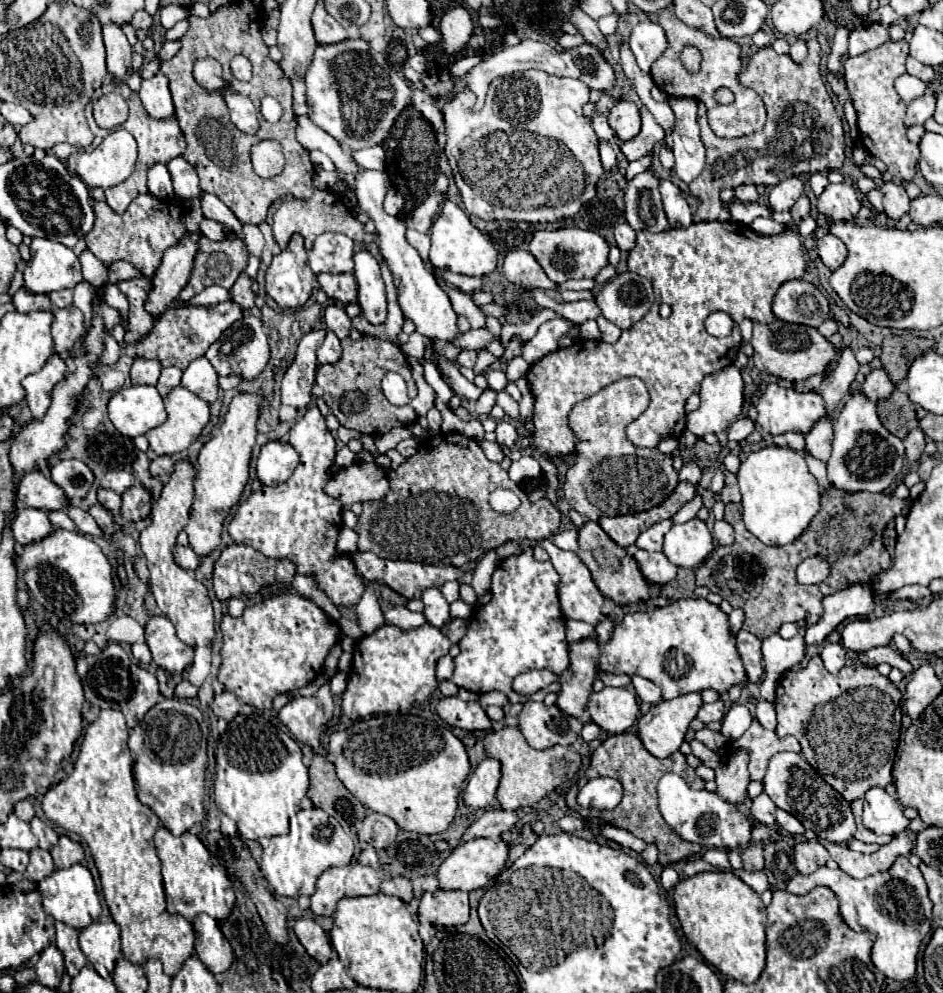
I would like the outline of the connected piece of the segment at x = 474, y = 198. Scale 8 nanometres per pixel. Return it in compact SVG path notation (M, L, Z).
M527 70L495 78L489 84L481 110L473 110L475 100L475 94L463 86L443 106L447 132L445 154L453 168L465 214L475 214L483 220L523 220L541 224L575 216L579 208L595 196L595 184L603 174L603 166L597 150L597 134L593 132L591 120L581 112L585 102L589 102L589 88L583 82L555 78L541 70Z

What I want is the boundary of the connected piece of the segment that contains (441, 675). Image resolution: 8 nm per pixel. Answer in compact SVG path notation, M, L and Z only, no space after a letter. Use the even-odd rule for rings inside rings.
M447 654L443 658L439 658L437 662L437 680L443 682L443 680L451 680L453 676L453 658Z

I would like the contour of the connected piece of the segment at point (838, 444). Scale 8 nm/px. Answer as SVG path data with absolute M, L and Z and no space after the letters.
M853 390L833 424L833 452L827 460L829 482L845 492L883 492L901 472L905 462L903 442L889 434L877 416L877 402L865 398L863 390Z

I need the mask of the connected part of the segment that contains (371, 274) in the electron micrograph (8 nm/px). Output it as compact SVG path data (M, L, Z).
M367 250L357 252L353 256L353 262L355 262L353 274L359 288L359 306L363 310L363 316L371 324L379 326L387 320L387 296L379 264Z

